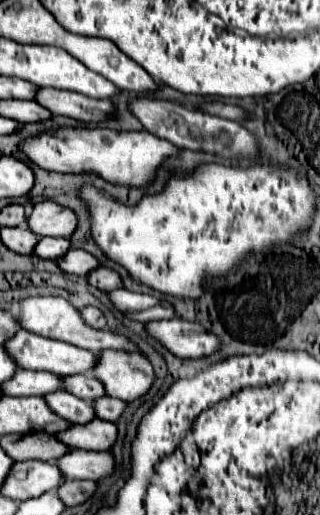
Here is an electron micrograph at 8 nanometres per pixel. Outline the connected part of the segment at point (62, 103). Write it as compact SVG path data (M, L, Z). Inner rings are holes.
M37 88L35 102L39 102L51 114L71 116L81 122L101 122L113 114L113 104L109 100L97 100L59 88Z

